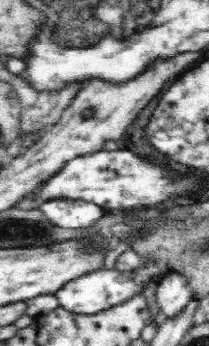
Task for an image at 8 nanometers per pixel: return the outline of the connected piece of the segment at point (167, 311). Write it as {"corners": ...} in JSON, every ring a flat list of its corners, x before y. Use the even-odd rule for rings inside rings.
{"corners":[[175,269,168,270,156,283,157,302,162,317,173,317,188,303,193,287,189,277]]}

